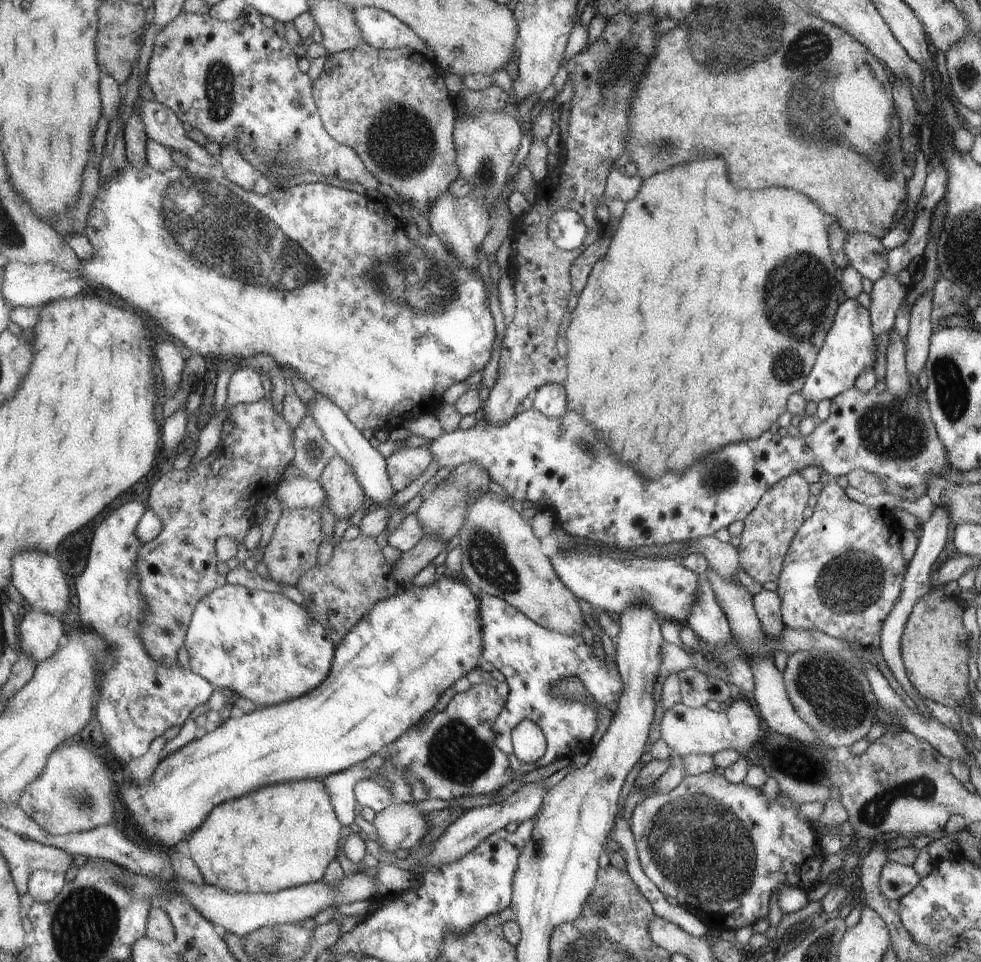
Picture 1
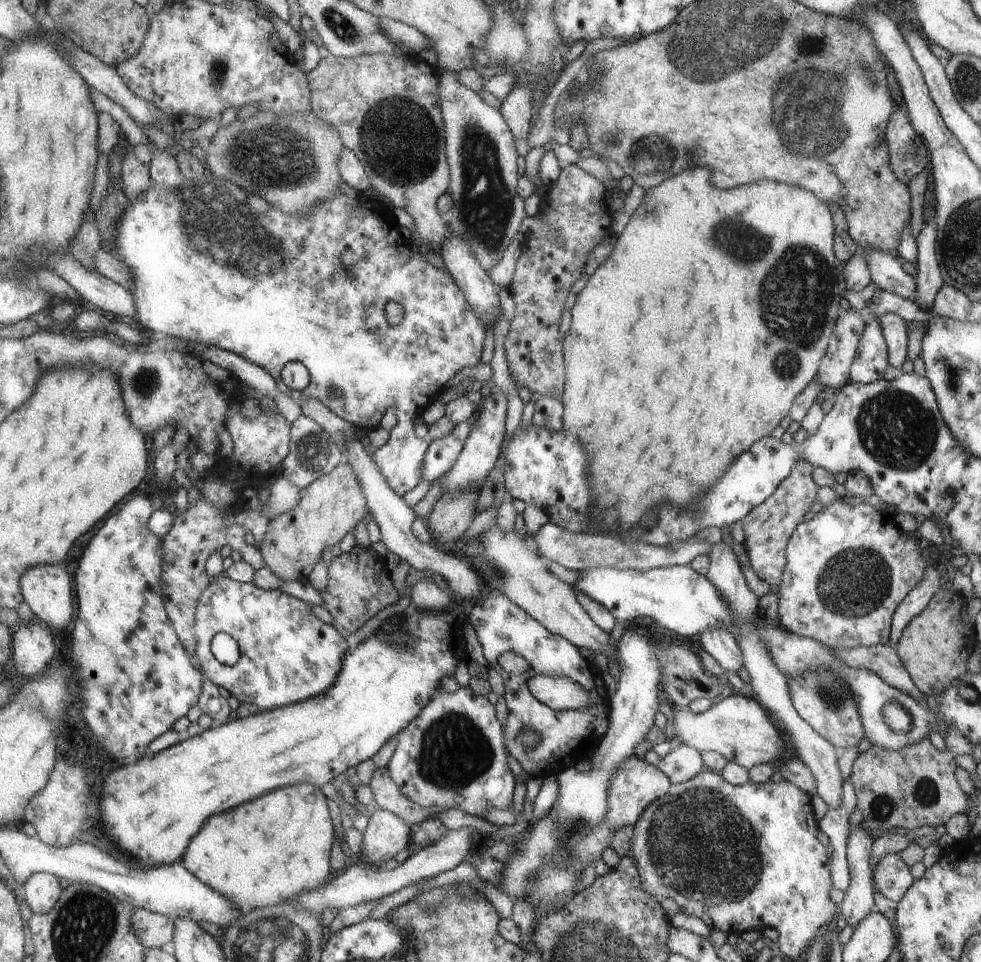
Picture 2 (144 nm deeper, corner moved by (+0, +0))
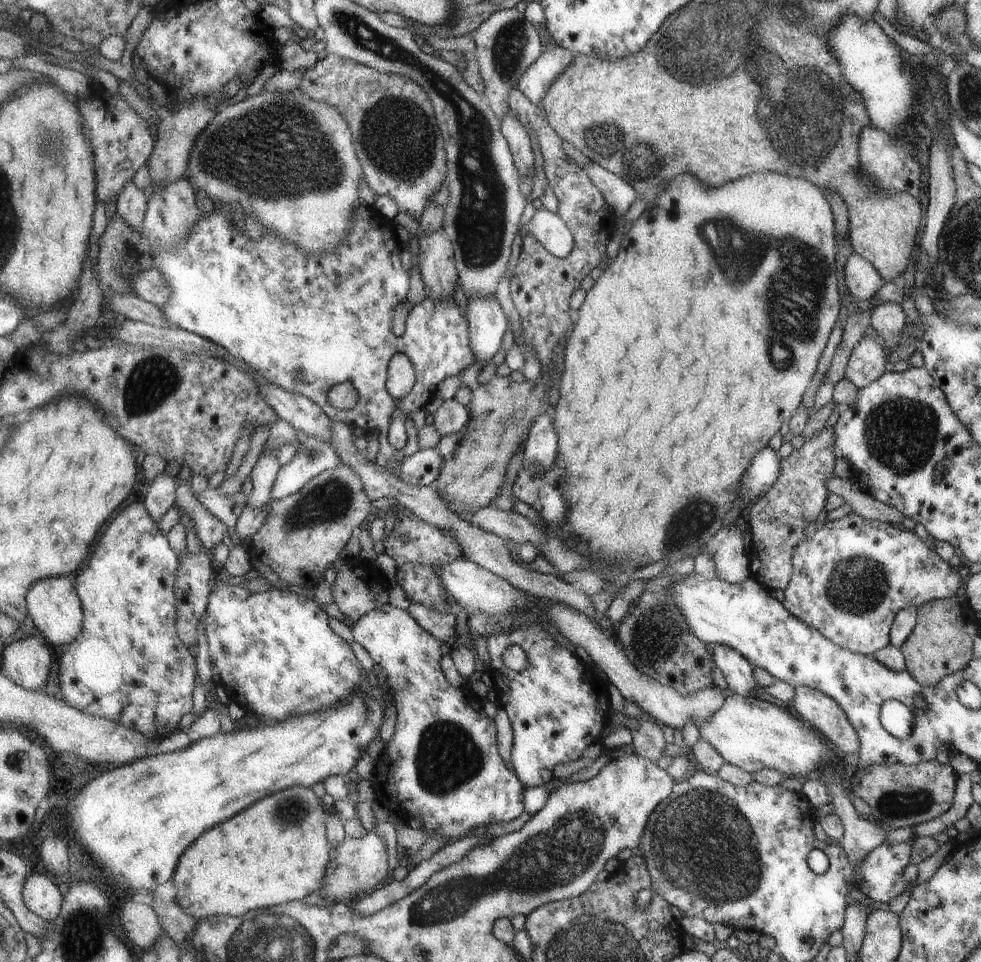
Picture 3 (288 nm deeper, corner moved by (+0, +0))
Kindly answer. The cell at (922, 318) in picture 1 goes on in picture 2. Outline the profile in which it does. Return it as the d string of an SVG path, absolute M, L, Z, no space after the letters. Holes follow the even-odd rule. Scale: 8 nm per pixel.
M927 222L917 236L917 274L913 274L915 296L911 298L911 302L917 306L919 312L929 312L937 292L945 286L935 256L935 240L937 240L935 222Z

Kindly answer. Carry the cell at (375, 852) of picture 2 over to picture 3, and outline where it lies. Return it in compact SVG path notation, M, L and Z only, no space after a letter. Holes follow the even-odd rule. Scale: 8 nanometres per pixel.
M373 828L361 838L347 838L347 842L339 846L339 850L331 852L331 866L329 866L329 876L323 882L323 894L331 902L347 900L385 880L389 876L389 870L391 868L389 868L387 844L383 836L379 836Z

